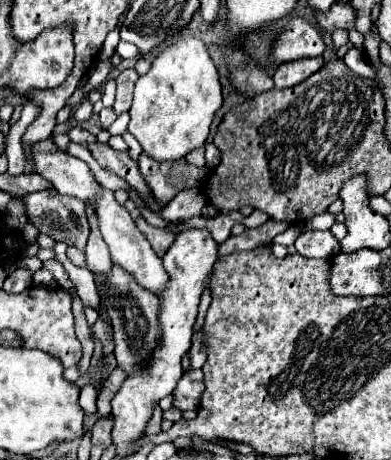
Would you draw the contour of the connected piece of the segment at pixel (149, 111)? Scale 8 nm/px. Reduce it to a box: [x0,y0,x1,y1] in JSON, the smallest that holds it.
[129,36,221,162]

